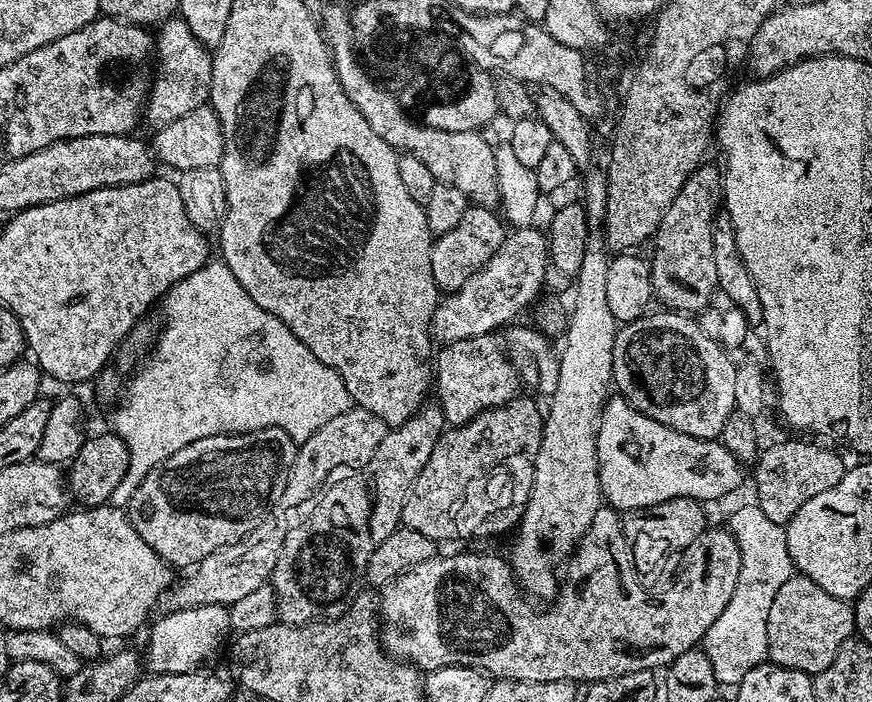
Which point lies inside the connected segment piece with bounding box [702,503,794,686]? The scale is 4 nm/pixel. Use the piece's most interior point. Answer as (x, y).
(736, 644)

